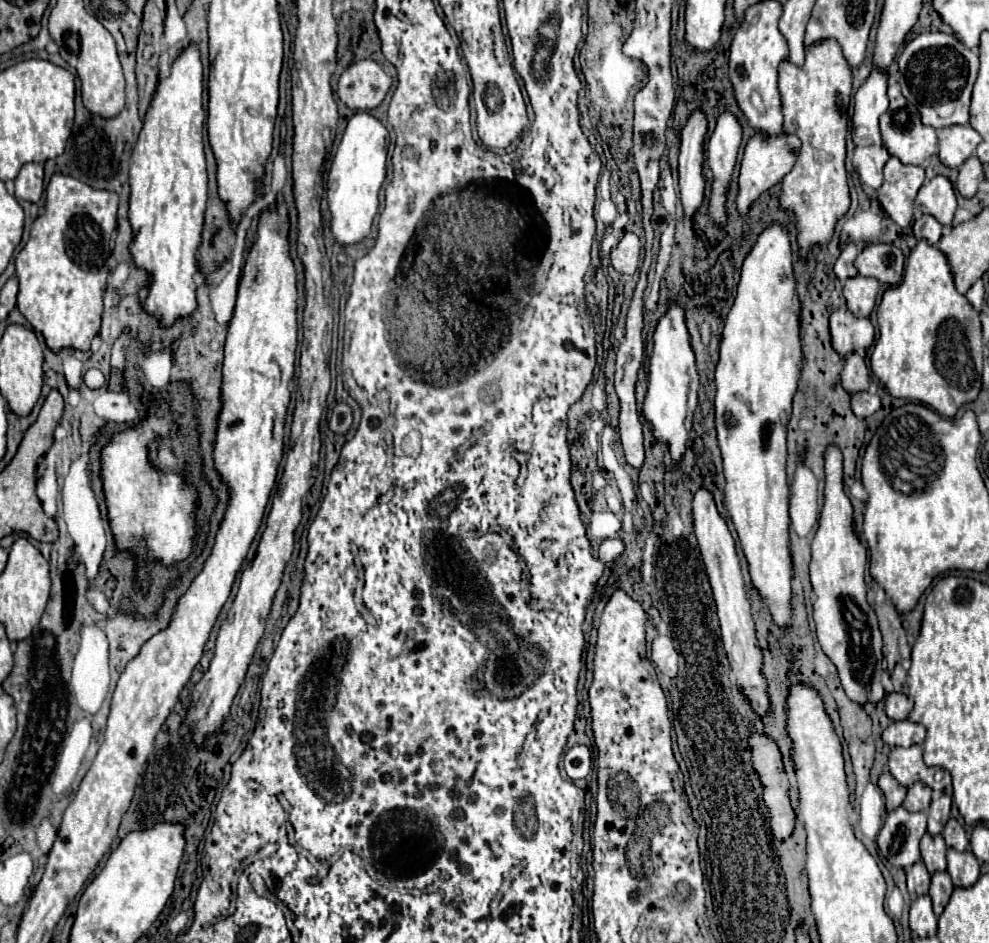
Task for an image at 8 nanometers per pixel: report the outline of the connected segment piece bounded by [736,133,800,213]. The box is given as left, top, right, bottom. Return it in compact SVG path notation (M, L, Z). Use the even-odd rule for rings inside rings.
M754 135L746 149L744 149L744 157L742 157L742 167L740 167L740 177L738 177L738 197L736 197L736 205L740 213L748 213L748 207L758 199L758 195L766 189L770 189L772 185L780 183L782 177L794 167L796 155L792 153L792 149L796 149L800 145L800 141L794 135L778 135L774 139L768 139L764 135Z

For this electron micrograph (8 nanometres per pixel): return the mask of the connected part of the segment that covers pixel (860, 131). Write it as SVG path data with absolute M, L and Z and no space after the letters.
M872 69L870 77L862 83L862 87L854 95L852 139L854 139L856 147L882 145L878 119L888 109L886 81L888 81L886 71Z

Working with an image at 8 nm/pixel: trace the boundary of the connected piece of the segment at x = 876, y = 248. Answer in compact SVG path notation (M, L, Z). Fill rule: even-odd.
M872 243L854 261L862 277L874 277L882 285L898 285L904 269L904 255L896 245Z

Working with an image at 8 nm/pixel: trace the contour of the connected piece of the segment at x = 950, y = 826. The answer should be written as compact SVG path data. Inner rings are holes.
M950 817L950 821L946 823L944 831L942 831L942 837L946 841L948 847L956 849L956 851L966 851L968 849L968 837L966 837L966 831L962 829L962 825Z

